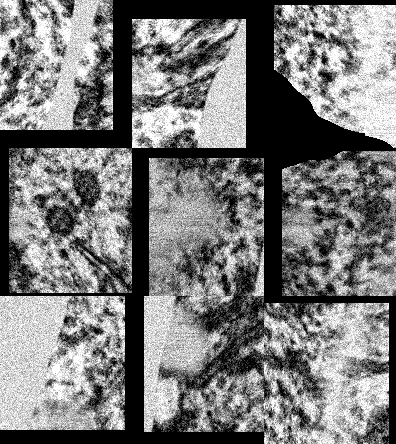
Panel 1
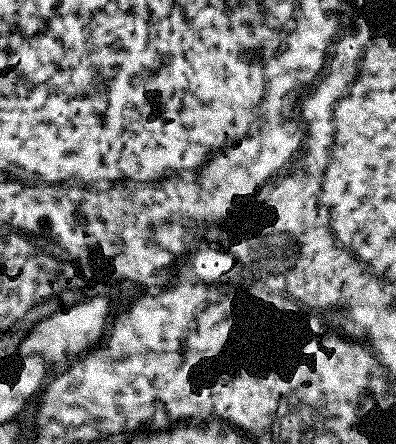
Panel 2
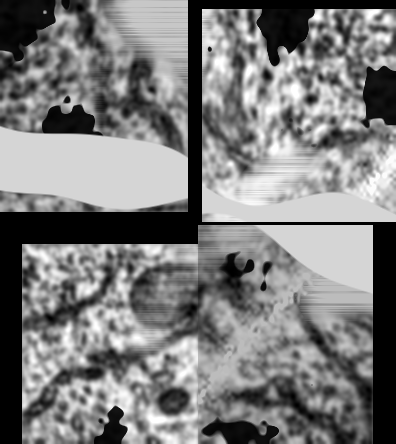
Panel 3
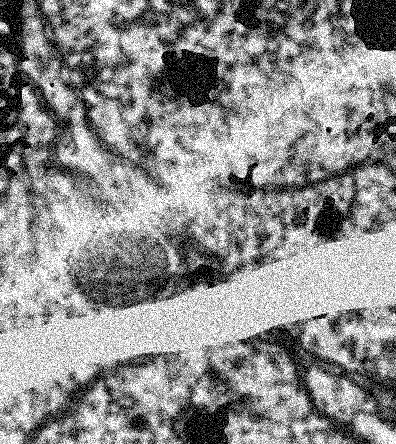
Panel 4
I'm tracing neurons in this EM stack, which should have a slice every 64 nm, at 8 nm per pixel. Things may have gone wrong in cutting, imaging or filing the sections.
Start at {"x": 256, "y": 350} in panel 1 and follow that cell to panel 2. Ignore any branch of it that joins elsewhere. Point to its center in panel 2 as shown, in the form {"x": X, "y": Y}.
{"x": 61, "y": 336}

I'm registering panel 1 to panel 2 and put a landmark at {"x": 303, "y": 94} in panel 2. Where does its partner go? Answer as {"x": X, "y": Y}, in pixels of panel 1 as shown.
{"x": 292, "y": 360}

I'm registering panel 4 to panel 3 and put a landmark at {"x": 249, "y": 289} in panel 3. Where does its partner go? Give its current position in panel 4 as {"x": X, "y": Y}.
{"x": 233, "y": 273}

